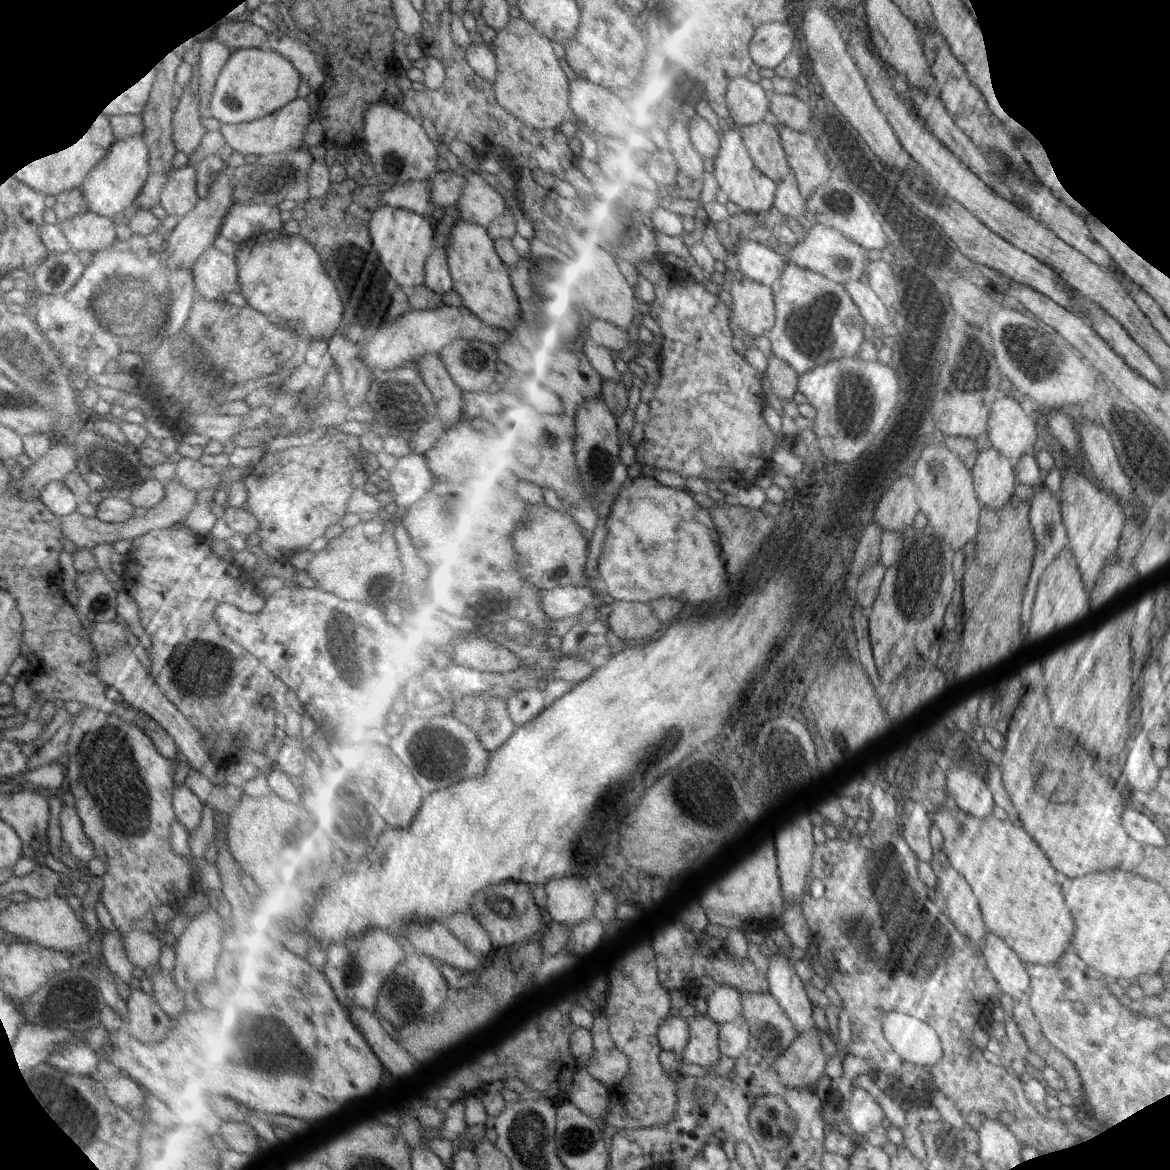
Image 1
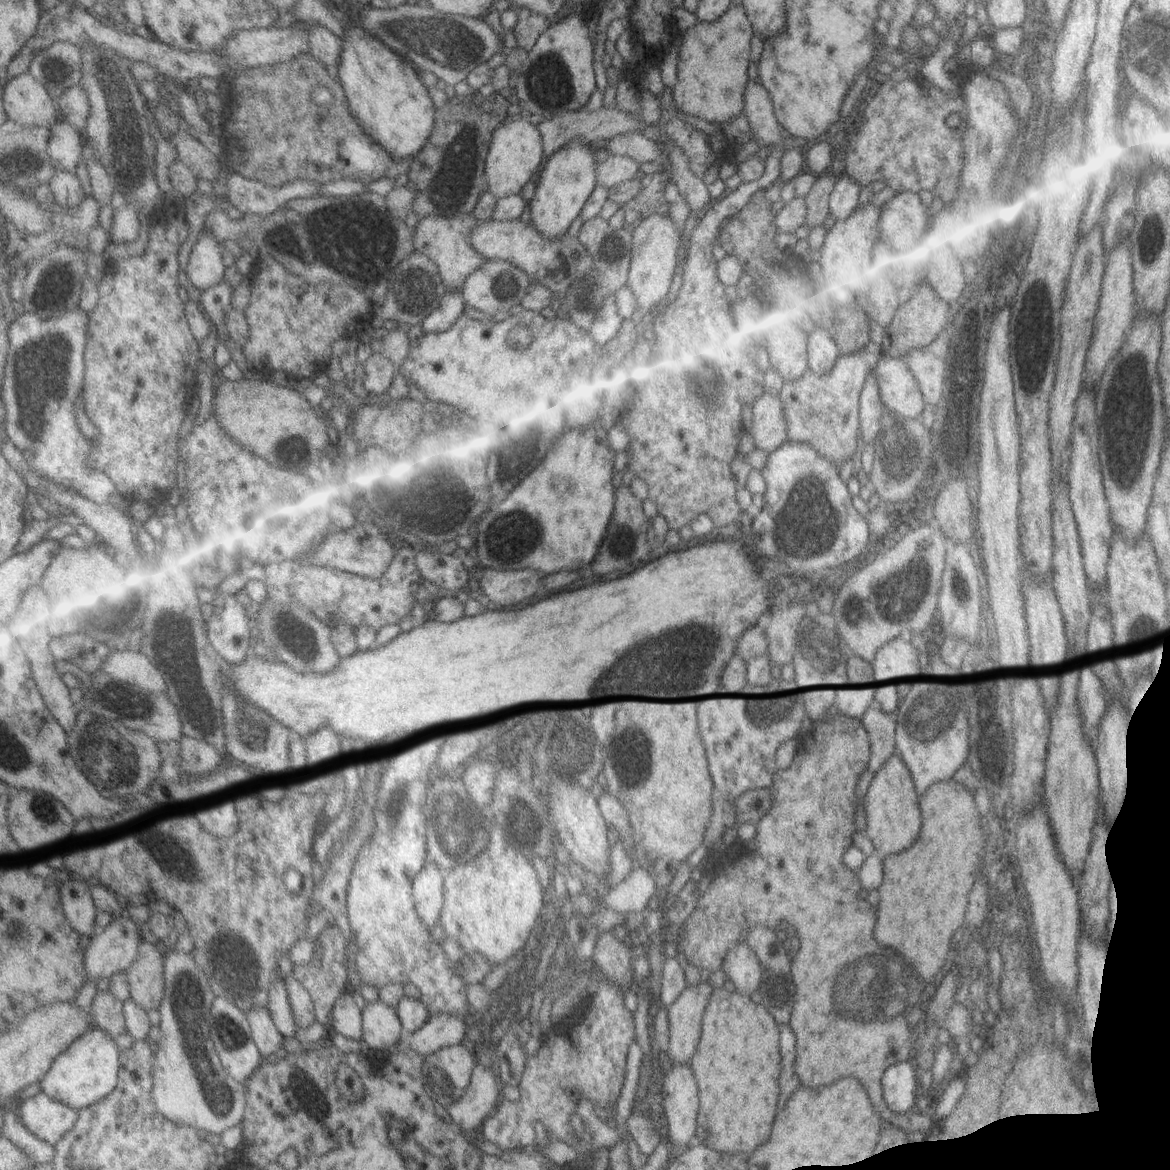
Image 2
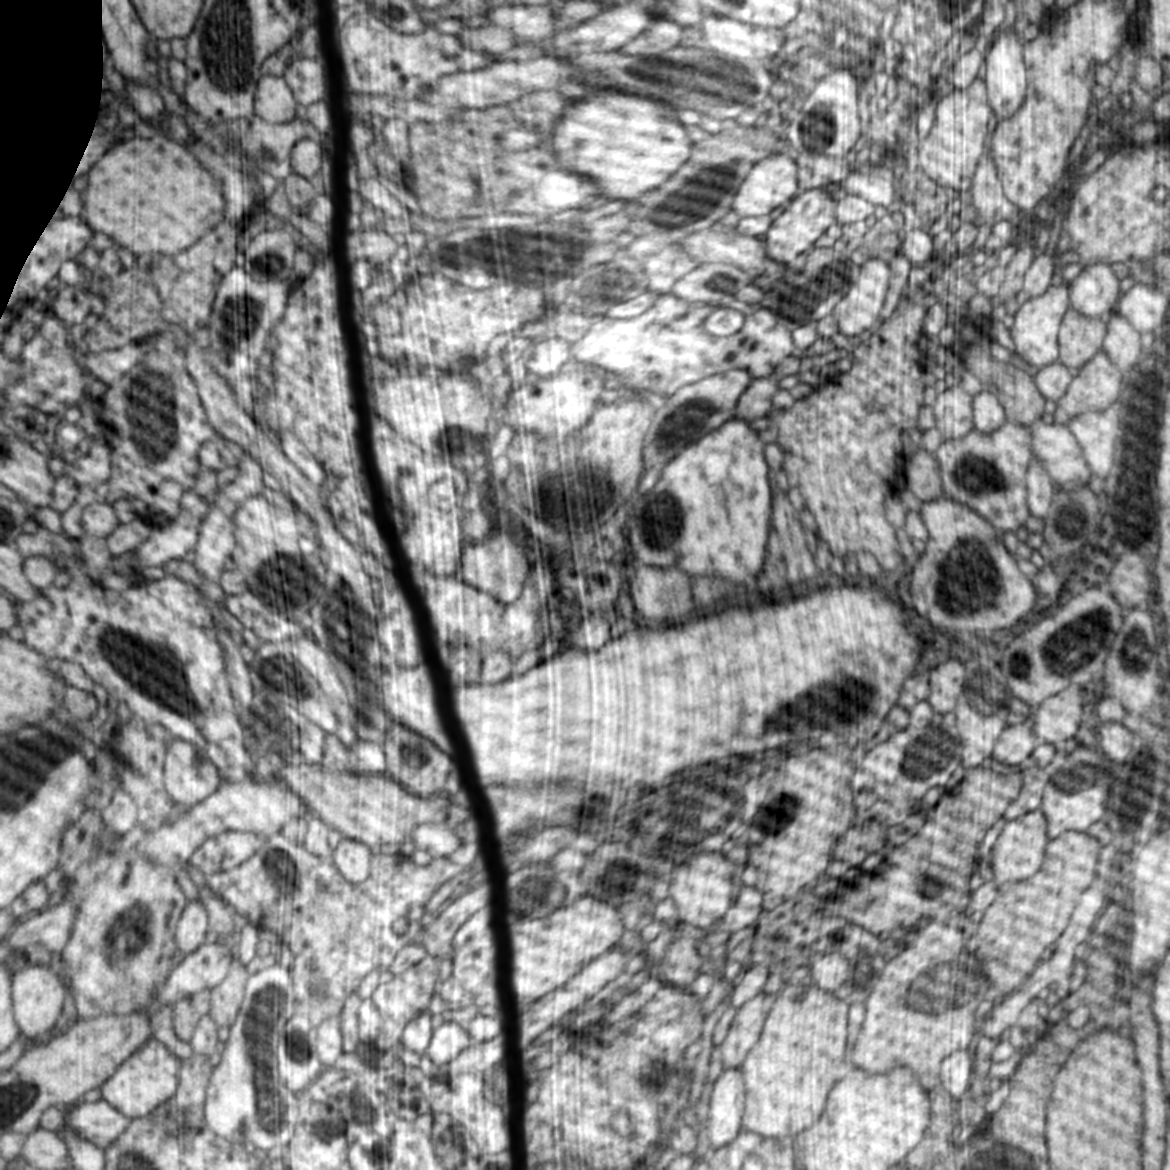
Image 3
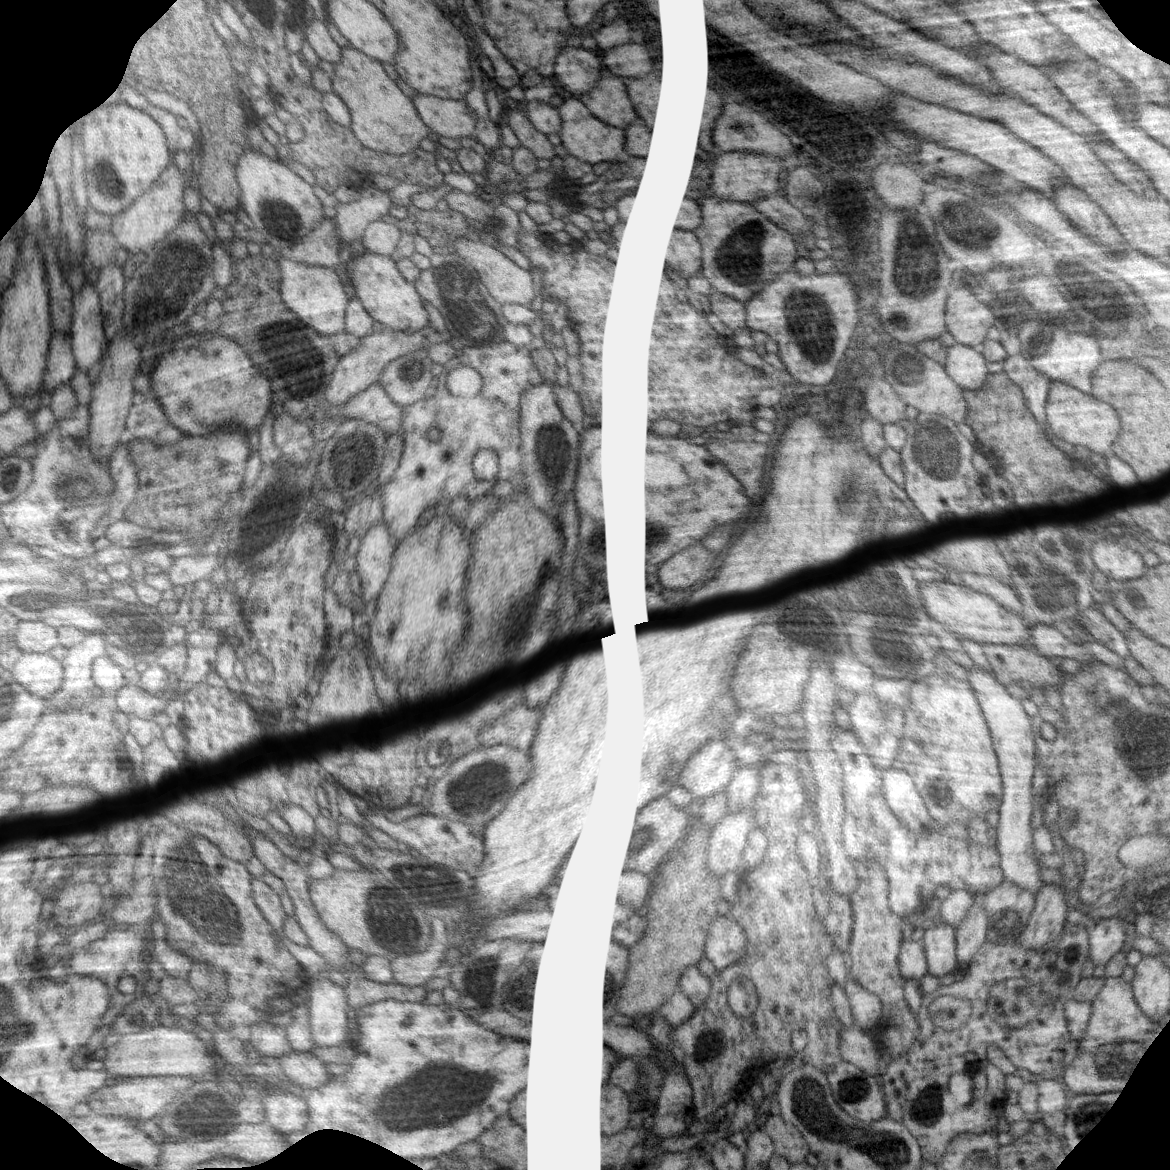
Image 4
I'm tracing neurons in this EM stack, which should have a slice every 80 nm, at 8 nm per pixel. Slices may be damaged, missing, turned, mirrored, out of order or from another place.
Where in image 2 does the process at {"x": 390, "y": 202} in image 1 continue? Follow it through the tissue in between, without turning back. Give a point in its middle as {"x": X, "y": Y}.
{"x": 603, "y": 125}

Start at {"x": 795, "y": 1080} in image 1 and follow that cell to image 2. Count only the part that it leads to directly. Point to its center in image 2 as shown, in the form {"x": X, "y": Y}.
{"x": 484, "y": 1089}

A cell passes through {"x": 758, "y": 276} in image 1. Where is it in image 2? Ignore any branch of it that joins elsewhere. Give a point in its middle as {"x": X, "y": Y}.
{"x": 822, "y": 352}

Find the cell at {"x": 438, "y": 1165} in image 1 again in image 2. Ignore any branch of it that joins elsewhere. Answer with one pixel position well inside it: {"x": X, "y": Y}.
{"x": 79, "y": 907}

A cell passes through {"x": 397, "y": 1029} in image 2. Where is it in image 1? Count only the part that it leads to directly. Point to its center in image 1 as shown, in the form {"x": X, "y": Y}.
{"x": 704, "y": 1049}

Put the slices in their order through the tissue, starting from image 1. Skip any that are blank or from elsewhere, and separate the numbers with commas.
1, 4, 3, 2

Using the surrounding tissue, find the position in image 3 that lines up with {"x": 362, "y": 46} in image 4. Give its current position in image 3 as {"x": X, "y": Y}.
{"x": 991, "y": 99}

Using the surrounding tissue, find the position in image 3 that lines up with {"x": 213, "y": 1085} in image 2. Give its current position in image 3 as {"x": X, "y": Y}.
{"x": 269, "y": 1099}

